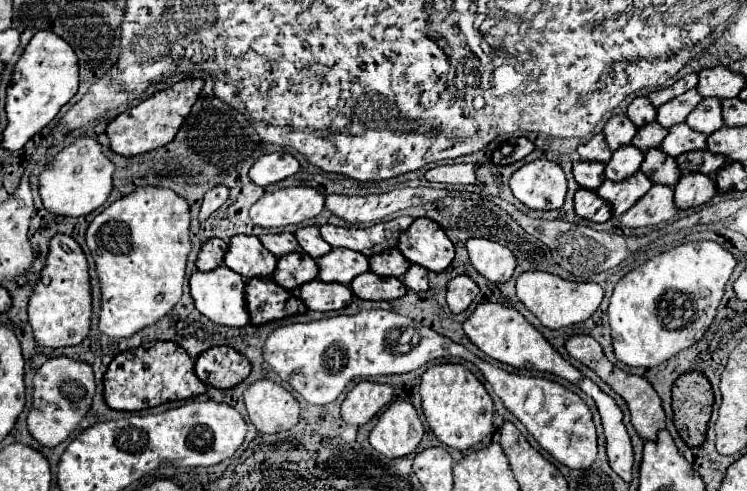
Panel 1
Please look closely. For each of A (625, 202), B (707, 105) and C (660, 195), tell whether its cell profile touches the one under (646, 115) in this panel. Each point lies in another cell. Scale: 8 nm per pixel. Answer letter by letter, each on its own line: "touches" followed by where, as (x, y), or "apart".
A: apart
B: apart
C: apart

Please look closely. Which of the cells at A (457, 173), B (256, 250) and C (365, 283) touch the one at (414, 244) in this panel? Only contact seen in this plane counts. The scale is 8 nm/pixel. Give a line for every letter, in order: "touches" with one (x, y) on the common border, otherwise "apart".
A: apart
B: apart
C: apart

